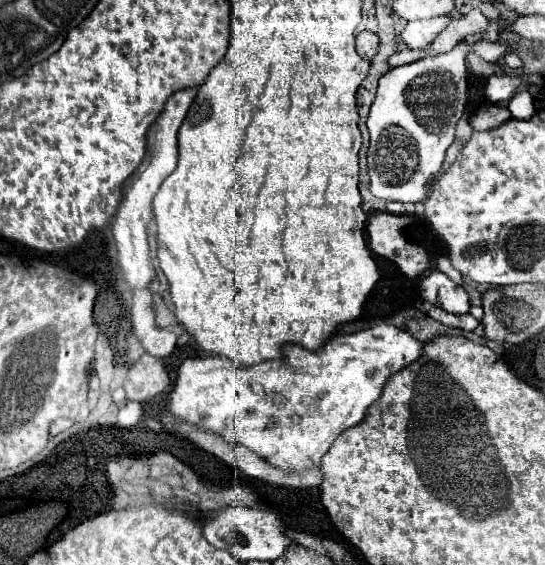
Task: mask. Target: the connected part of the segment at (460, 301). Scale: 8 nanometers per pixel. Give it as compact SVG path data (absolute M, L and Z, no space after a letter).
M436 268L428 276L420 278L418 292L420 292L422 300L446 310L448 314L462 316L462 314L468 314L468 310L470 310L466 290L462 286L454 284L446 274L442 274Z

